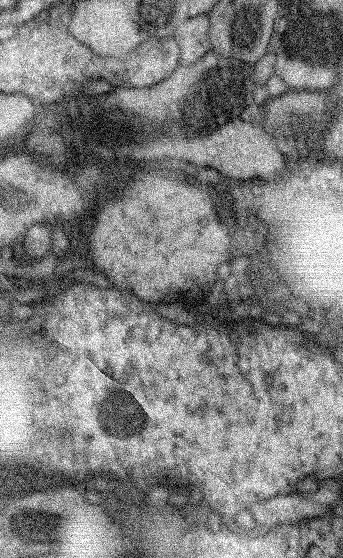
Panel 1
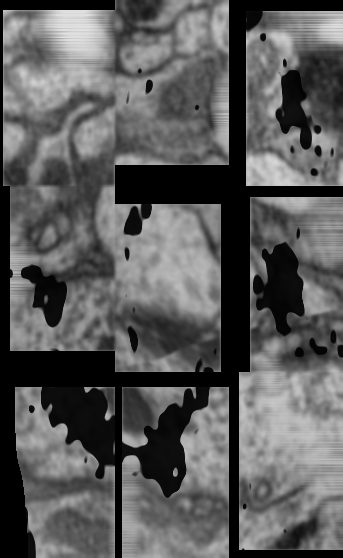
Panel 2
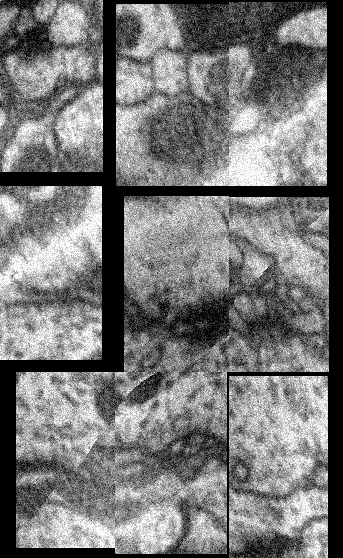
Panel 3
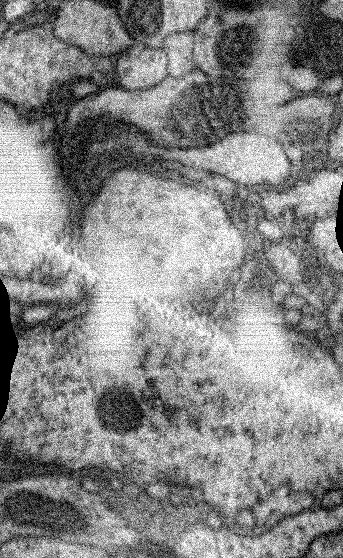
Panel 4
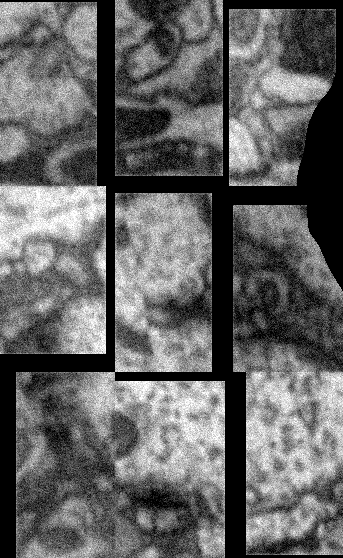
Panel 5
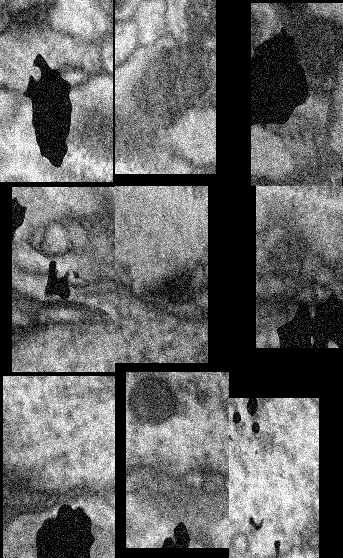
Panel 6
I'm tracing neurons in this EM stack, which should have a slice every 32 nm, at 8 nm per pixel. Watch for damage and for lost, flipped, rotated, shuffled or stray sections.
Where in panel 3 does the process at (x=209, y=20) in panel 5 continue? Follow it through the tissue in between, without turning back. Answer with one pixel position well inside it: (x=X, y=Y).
(x=169, y=70)

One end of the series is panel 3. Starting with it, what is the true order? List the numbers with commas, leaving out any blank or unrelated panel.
3, 2, 6, 4, 1, 5

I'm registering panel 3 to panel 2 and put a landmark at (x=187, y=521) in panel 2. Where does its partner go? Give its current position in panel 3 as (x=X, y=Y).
(x=176, y=465)

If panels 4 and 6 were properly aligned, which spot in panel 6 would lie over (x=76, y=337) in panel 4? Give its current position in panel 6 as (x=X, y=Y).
(x=106, y=342)

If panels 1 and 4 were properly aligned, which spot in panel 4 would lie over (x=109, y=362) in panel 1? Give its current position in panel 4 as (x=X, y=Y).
(x=128, y=382)

